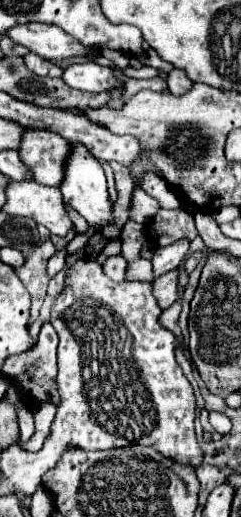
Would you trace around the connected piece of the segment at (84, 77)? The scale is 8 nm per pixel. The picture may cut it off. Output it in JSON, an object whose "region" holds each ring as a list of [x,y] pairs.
{"region":[[[94,60],[70,64],[62,70],[62,80],[70,88],[86,90],[86,92],[102,92],[110,90],[114,86],[122,86],[122,82],[116,80],[116,76],[110,72],[110,68],[96,64]]]}

